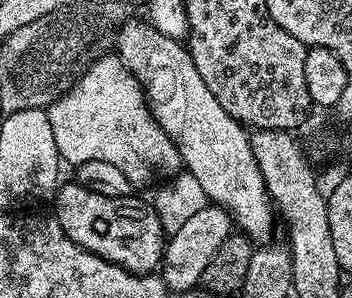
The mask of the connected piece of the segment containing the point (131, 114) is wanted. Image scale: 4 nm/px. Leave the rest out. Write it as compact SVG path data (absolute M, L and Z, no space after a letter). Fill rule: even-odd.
M104 54L99 60L92 61L74 87L46 109L46 118L50 122L50 130L54 130L54 142L58 142L58 154L65 165L75 166L91 160L110 162L118 166L118 170L122 170L134 186L148 184L151 180L163 182L181 171L182 161L175 142L156 125L156 119L145 101L141 81L132 75L119 55Z

